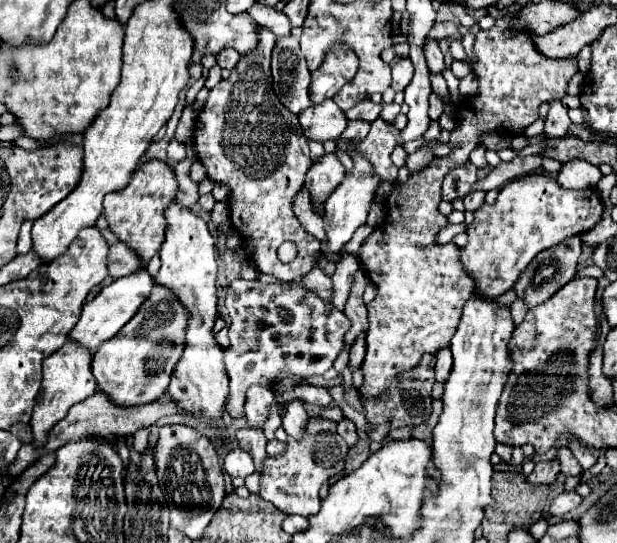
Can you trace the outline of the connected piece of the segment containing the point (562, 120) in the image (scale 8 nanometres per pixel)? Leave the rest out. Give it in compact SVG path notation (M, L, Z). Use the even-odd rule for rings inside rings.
M551 101L547 121L545 121L545 135L547 137L565 137L569 131L571 119L567 117L567 109L561 105L561 101Z

